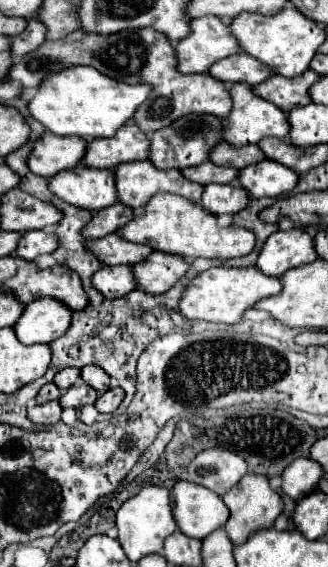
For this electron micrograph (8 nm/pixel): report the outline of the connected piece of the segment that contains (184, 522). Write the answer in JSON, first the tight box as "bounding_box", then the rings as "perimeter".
{"bounding_box":[172,481,228,539],"perimeter":[[[178,481],[172,487],[172,499],[178,529],[188,537],[204,539],[228,521],[228,509],[222,497],[202,485]]]}

